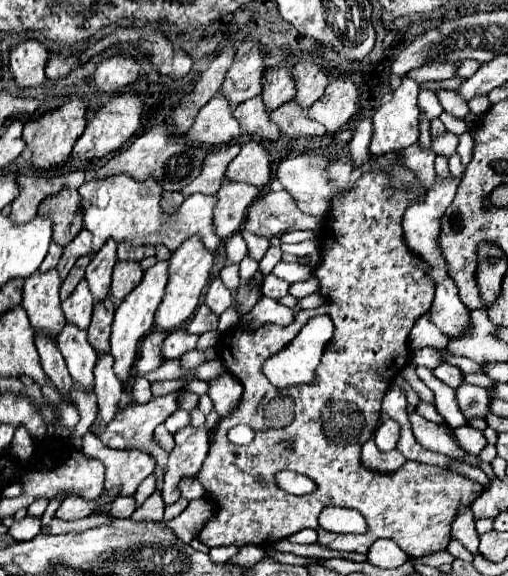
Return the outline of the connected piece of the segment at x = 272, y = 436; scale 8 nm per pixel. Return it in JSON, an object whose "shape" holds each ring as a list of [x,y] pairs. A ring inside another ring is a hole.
{"shape":[[[384,153],[378,157],[370,155],[372,169],[364,171],[354,187],[350,191],[344,191],[336,201],[330,205],[330,213],[324,219],[324,225],[318,233],[318,245],[320,245],[320,265],[314,269],[314,277],[320,281],[320,295],[324,303],[316,309],[302,309],[296,311],[294,321],[286,327],[280,325],[262,325],[260,329],[248,331],[244,327],[232,329],[232,333],[224,333],[218,343],[218,353],[224,363],[224,367],[240,379],[244,387],[242,401],[238,409],[224,417],[214,431],[214,439],[210,445],[210,453],[204,461],[204,467],[198,473],[200,483],[204,485],[208,497],[214,501],[214,515],[200,531],[198,539],[206,543],[208,547],[220,547],[220,545],[270,545],[274,541],[280,541],[288,537],[290,533],[296,533],[300,529],[314,529],[318,531],[318,543],[340,549],[340,551],[356,551],[356,553],[368,553],[370,545],[376,539],[392,539],[408,557],[418,559],[430,553],[444,551],[450,543],[450,525],[456,519],[460,505],[470,507],[472,501],[484,491],[480,483],[472,483],[468,477],[460,475],[454,469],[444,467],[432,467],[418,461],[406,461],[400,469],[396,469],[392,475],[382,475],[378,471],[366,469],[360,461],[362,445],[372,437],[380,423],[380,407],[382,397],[390,387],[390,381],[396,375],[396,367],[404,367],[408,363],[408,335],[414,327],[414,323],[430,309],[430,277],[428,277],[428,263],[422,261],[422,257],[412,255],[410,247],[404,241],[402,231],[402,215],[412,205],[412,201],[418,201],[416,195],[412,195],[412,187],[416,185],[414,173],[400,165],[396,161],[396,153]],[[328,313],[334,321],[334,337],[326,345],[322,363],[316,369],[316,381],[308,387],[298,387],[298,391],[292,391],[290,395],[282,395],[280,389],[274,389],[262,369],[262,363],[282,351],[302,329],[302,325],[316,317]],[[284,397],[292,397],[294,403],[294,421],[292,425],[286,425],[286,411],[268,411],[270,405],[284,405]],[[332,403],[350,403],[352,405],[352,425],[338,425],[332,415],[326,413]],[[234,425],[250,425],[254,429],[254,439],[248,445],[234,445],[228,441],[228,429]],[[278,439],[290,439],[294,443],[292,449],[284,449],[278,445]],[[278,471],[300,471],[302,475],[308,475],[318,489],[310,495],[288,495],[282,491],[276,483]],[[326,505],[338,505],[338,507],[350,507],[358,509],[368,525],[368,531],[362,535],[342,535],[342,533],[326,533],[316,517]]]}

